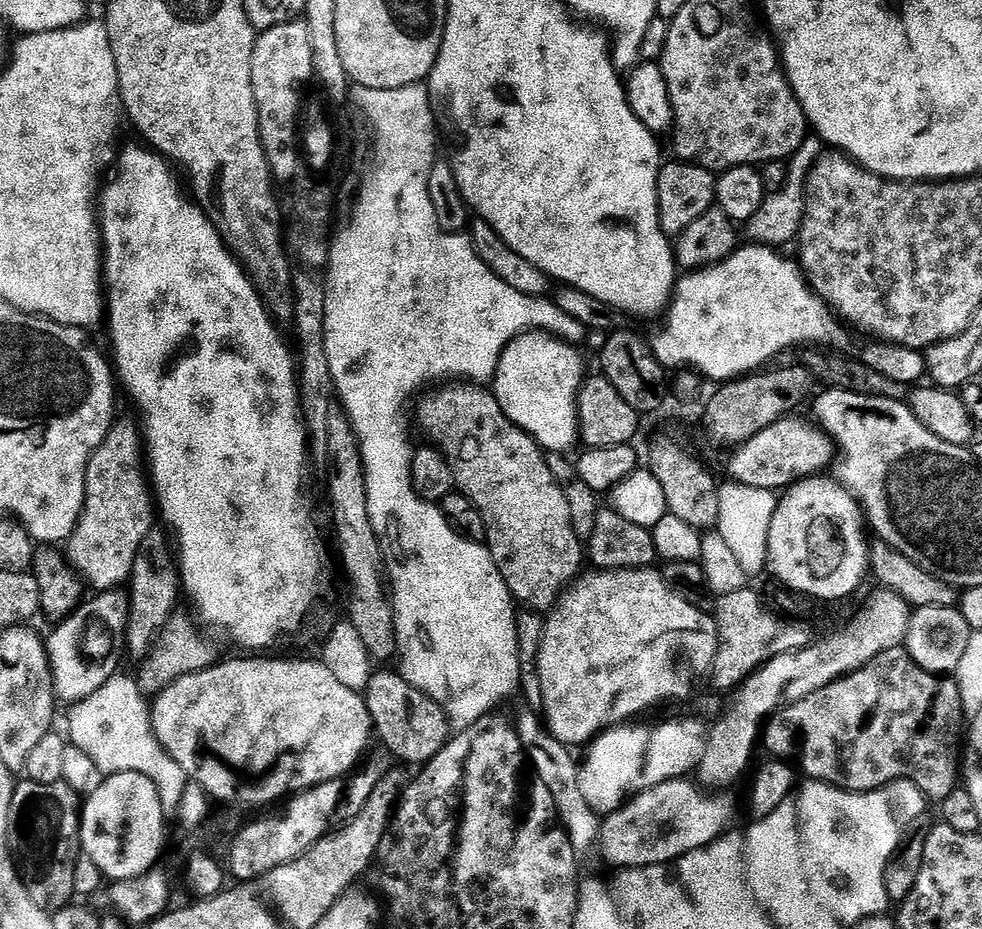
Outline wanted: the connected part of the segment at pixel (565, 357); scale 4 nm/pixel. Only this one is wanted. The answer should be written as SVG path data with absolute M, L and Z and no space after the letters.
M523 332L506 346L490 388L498 406L527 436L533 436L545 453L567 453L578 444L576 396L586 379L575 347L546 332Z

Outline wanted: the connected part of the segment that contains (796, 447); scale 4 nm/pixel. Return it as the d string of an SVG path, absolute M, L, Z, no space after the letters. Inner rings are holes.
M796 418L779 420L774 426L766 426L762 434L754 434L746 443L731 449L728 472L737 484L755 488L787 490L798 478L823 473L823 468L833 463L834 445L822 428L806 424Z

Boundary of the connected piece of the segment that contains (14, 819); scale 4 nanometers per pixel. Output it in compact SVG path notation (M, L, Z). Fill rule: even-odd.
M25 779L17 783L10 802L10 834L8 848L16 862L20 880L30 898L49 910L67 908L76 896L74 870L80 856L81 797L68 784L47 784Z

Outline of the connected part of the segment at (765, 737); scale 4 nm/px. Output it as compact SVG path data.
M901 646L894 650L886 650L886 654L878 654L866 666L862 666L857 672L844 676L841 680L830 682L830 686L822 686L810 694L810 698L802 698L798 702L788 704L785 708L775 712L767 721L762 732L762 744L768 747L768 756L785 762L795 762L799 771L808 775L812 782L829 784L835 788L841 788L847 792L873 792L879 788L885 788L887 784L893 784L895 780L909 780L929 801L939 802L950 795L962 780L962 733L966 728L966 713L962 706L962 696L958 690L955 679L944 674L933 674L922 670L908 654L907 648Z

